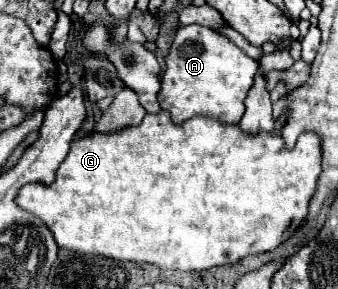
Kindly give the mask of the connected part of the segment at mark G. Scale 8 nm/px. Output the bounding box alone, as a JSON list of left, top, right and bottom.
[16,111,322,271]

